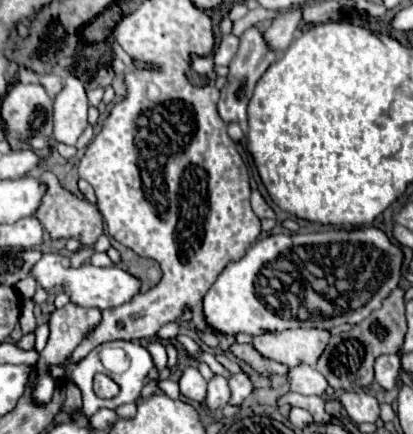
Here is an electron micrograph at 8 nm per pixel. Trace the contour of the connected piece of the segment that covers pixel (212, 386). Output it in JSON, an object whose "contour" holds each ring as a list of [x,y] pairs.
{"contour":[[[214,376],[214,378],[208,382],[208,394],[206,394],[204,404],[208,406],[208,410],[216,412],[216,410],[220,410],[224,404],[228,404],[228,400],[230,400],[228,380],[226,380],[224,376]]]}

